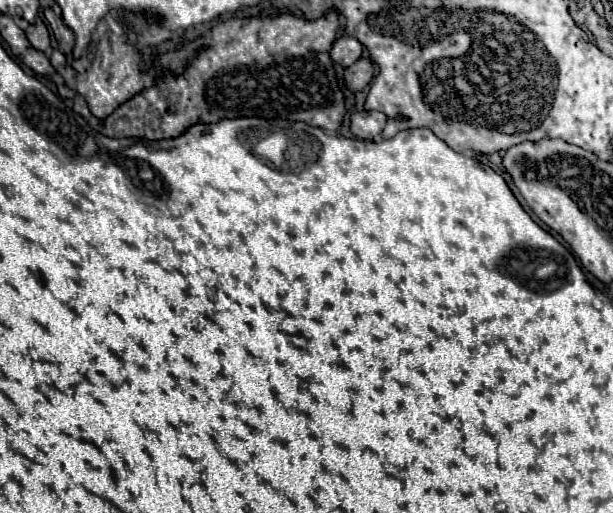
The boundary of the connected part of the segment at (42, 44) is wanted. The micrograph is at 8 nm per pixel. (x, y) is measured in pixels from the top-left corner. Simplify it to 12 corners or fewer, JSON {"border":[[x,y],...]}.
{"border":[[42,20],[25,30],[30,45],[38,51],[50,47],[48,27]]}

